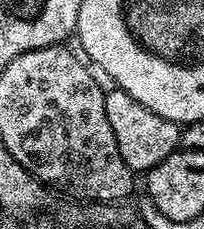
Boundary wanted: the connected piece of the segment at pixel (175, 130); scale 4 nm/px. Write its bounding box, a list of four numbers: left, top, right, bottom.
[105,88,182,174]

